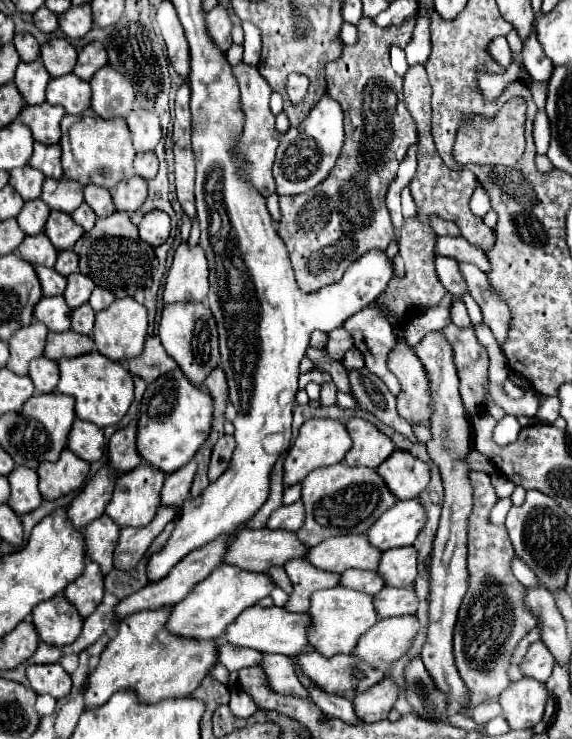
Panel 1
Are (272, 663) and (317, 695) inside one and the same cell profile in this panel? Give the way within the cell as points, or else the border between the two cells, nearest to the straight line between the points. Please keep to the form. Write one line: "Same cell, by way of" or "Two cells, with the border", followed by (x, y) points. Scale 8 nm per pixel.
Two cells, with the border (295, 664), (295, 672), (297, 673), (297, 676), (299, 677), (301, 684), (304, 685), (306, 691), (310, 694), (310, 697)

